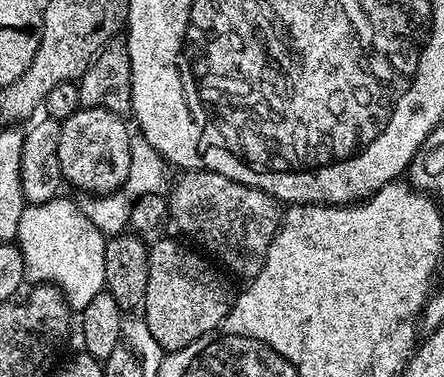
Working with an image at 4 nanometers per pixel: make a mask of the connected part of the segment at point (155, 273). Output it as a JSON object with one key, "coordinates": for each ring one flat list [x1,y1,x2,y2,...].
{"coordinates":[[168,235,148,245,150,283,146,283,142,319,146,327,150,327,150,335,158,339,161,347,194,343,218,328,232,309,234,293,228,290,227,283,195,248,184,245,171,241]]}

